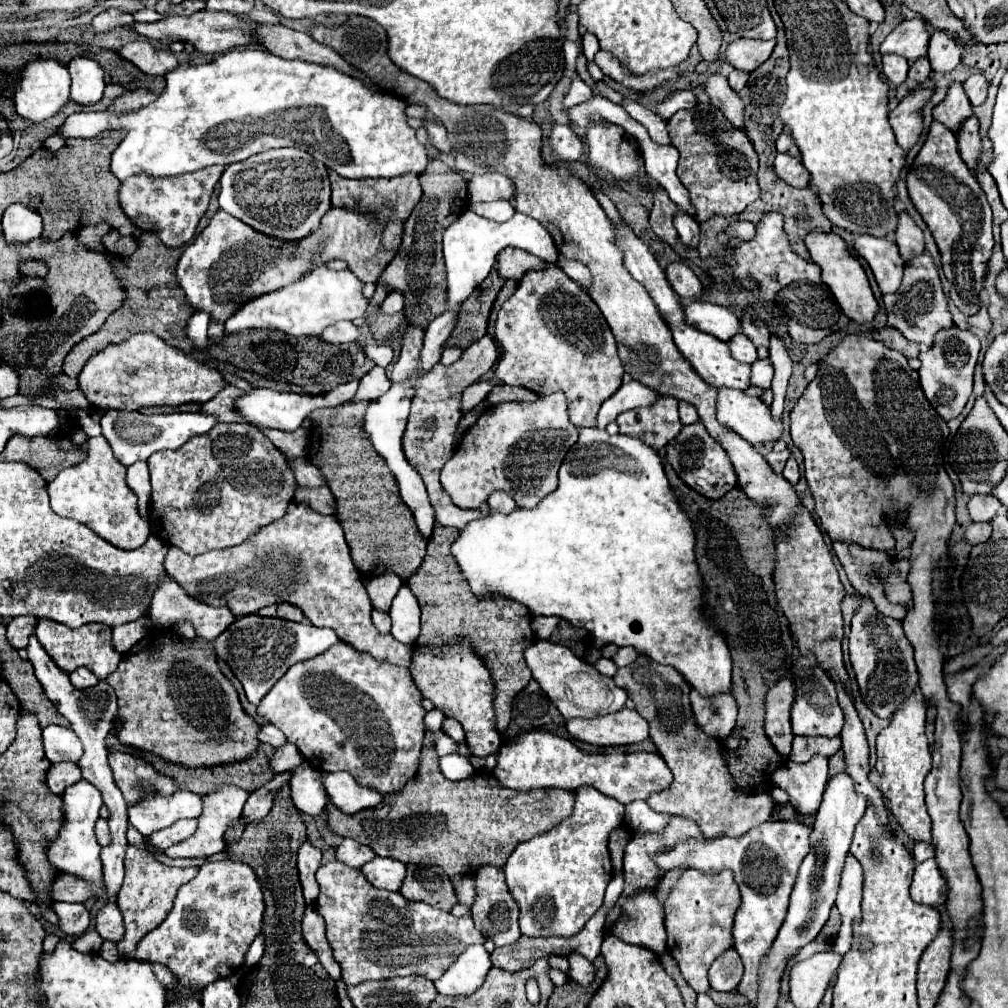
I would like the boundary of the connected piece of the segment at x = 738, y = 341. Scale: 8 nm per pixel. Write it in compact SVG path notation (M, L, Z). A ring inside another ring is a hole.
M737 333L735 337L731 337L727 341L727 345L729 345L731 357L735 357L737 361L753 363L757 359L757 349L755 349L755 345L749 341L749 337L745 333Z

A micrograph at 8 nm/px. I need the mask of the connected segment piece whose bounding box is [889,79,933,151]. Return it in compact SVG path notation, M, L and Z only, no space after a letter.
M933 79L919 85L913 95L905 97L889 113L889 123L891 123L891 129L895 133L897 145L903 147L905 151L911 149L919 139L919 133L921 133L921 107L931 97L931 89L933 89Z

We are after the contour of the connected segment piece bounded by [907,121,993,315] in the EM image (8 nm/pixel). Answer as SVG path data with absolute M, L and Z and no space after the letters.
M939 121L931 123L929 135L907 173L907 191L939 247L941 267L945 279L951 283L951 301L965 315L977 313L985 263L993 249L991 207L983 187L959 157L955 135Z

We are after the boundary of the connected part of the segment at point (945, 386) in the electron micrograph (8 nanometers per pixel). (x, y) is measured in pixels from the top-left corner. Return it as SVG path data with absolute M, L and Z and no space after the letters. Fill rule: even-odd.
M957 325L937 331L935 341L929 347L929 351L919 353L921 389L923 389L925 397L929 399L929 403L935 407L935 411L945 421L957 417L963 411L963 407L973 391L973 369L977 365L977 357L979 357L977 335L971 329L961 329Z

